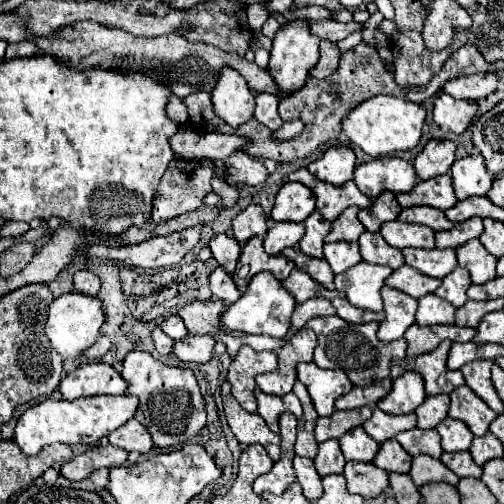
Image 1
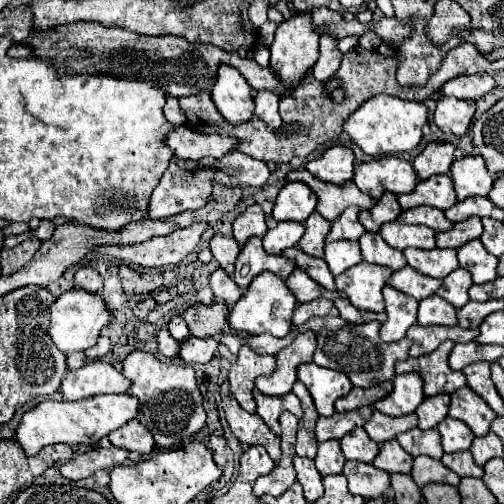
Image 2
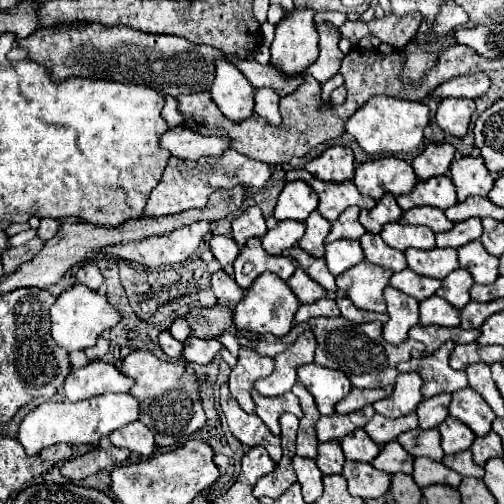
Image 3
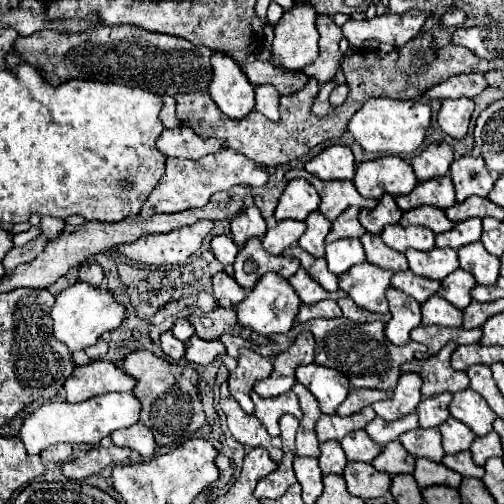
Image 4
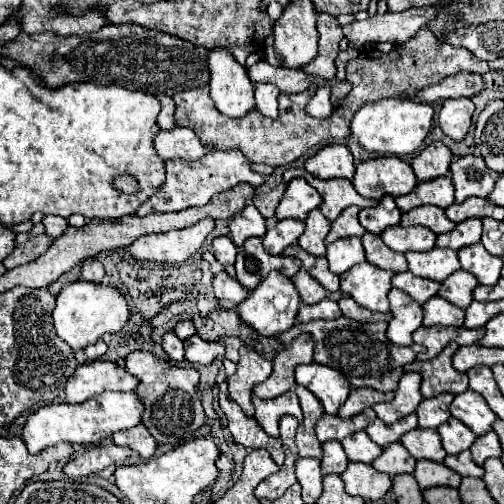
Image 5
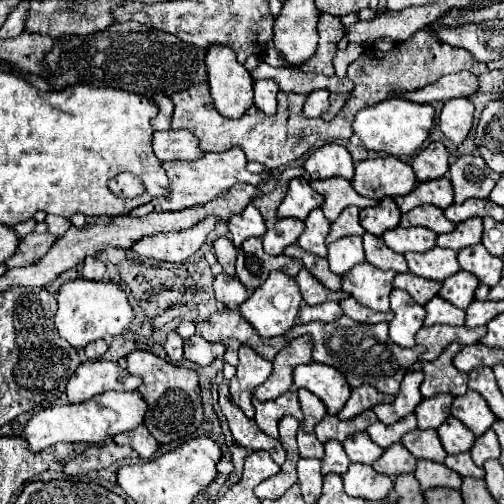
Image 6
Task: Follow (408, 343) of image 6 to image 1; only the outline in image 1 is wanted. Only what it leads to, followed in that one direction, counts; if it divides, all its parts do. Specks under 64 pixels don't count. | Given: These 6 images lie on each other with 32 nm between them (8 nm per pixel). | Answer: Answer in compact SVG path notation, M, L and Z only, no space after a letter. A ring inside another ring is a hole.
M390 286L382 288L382 298L384 298L386 320L380 322L378 338L382 342L392 342L392 340L402 338L404 332L408 330L408 326L412 322L416 322L414 314L416 314L418 302L412 296L404 294L400 290L394 290Z

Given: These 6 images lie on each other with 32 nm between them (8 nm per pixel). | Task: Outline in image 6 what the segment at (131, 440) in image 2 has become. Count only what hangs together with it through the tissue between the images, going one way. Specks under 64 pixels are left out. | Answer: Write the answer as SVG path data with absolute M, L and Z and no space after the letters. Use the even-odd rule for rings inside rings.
M142 424L140 428L134 428L134 430L130 430L130 432L124 432L124 434L116 434L114 436L114 442L116 444L120 444L120 446L124 446L124 444L128 444L128 446L132 446L142 458L152 458L154 456L154 452L158 450L158 442L156 442L156 438L152 438L150 436L150 432L148 432L148 428Z

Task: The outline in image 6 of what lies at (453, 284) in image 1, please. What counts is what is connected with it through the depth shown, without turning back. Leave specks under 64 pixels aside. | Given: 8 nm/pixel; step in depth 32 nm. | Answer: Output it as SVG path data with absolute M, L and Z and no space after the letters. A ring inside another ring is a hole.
M456 272L454 276L446 278L438 296L442 296L444 300L452 302L456 308L462 308L466 310L470 306L470 302L474 300L474 290L478 288L478 280L476 276L472 276L470 272Z

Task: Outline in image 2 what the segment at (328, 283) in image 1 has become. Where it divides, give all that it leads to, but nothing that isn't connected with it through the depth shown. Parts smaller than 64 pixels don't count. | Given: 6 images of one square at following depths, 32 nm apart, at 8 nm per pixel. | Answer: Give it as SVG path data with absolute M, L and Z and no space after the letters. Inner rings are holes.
M296 246L284 250L282 254L284 254L286 258L290 258L290 260L294 260L298 268L302 268L312 280L316 280L316 282L318 282L320 286L324 286L326 290L336 290L336 286L334 286L334 276L332 276L332 272L330 272L326 260L322 260L322 258L312 258L312 256L308 256L308 254L304 254L304 252L302 252L300 248L296 248Z

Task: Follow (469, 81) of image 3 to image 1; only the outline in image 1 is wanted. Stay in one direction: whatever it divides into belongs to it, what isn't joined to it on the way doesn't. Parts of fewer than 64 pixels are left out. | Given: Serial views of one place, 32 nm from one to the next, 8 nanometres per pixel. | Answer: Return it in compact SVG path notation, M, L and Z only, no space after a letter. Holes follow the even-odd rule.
M474 74L474 76L464 76L464 78L454 78L444 84L442 92L454 96L454 98L464 98L464 100L478 100L482 96L488 96L496 90L498 78L496 74Z

